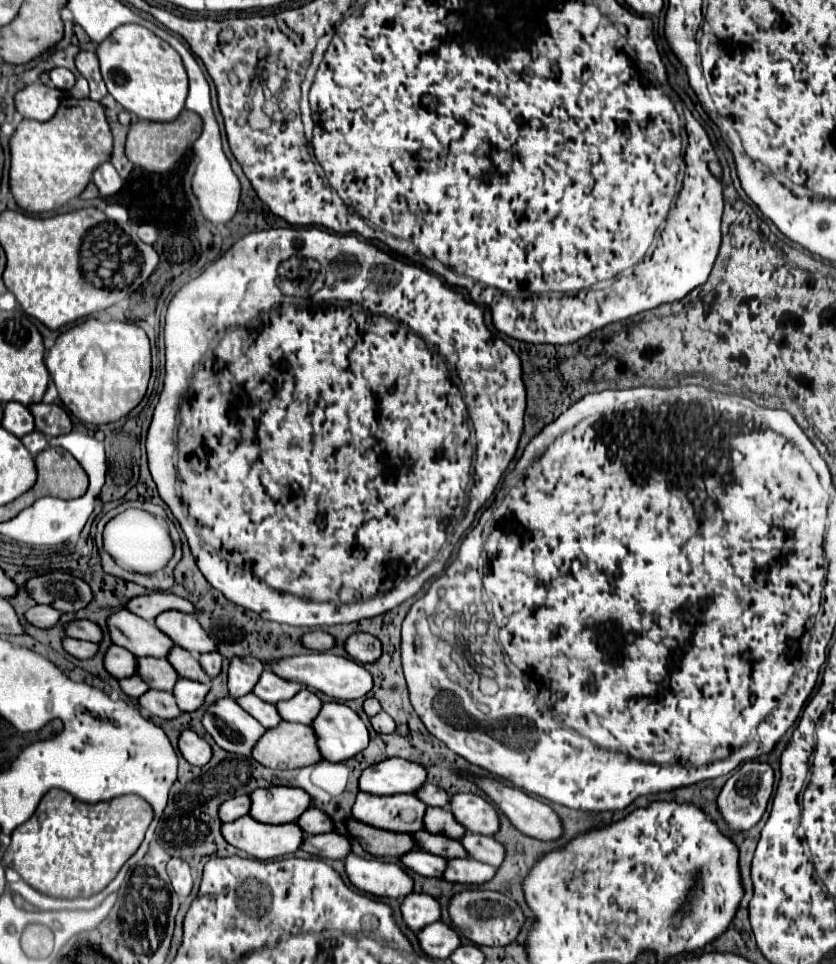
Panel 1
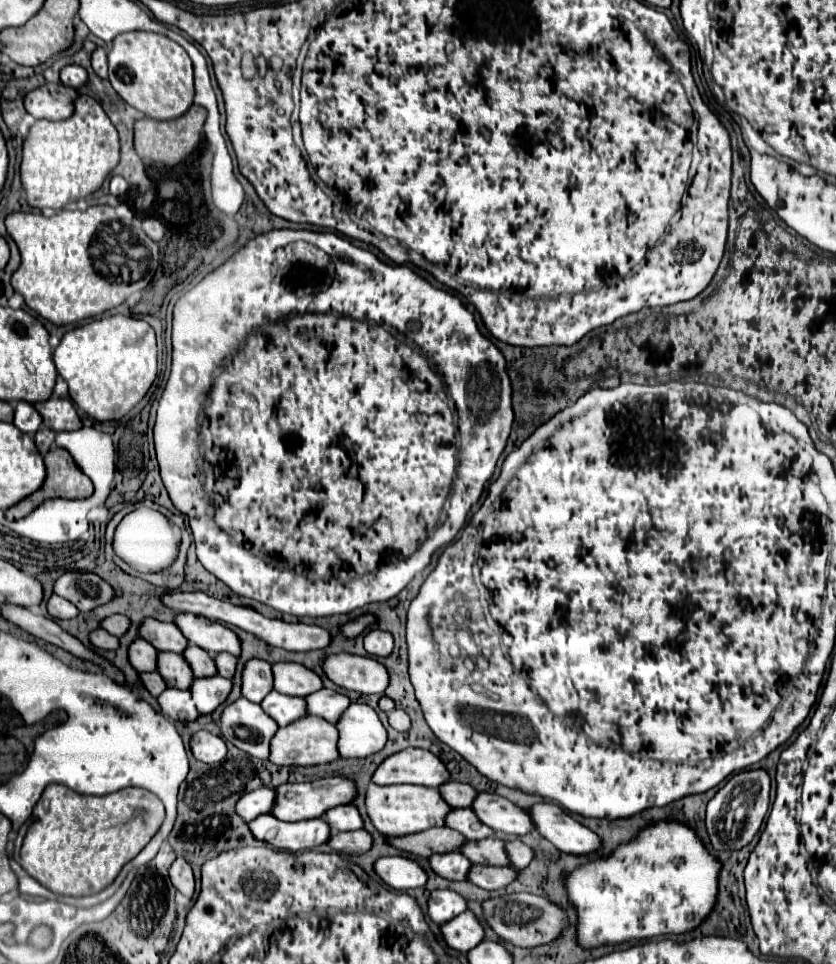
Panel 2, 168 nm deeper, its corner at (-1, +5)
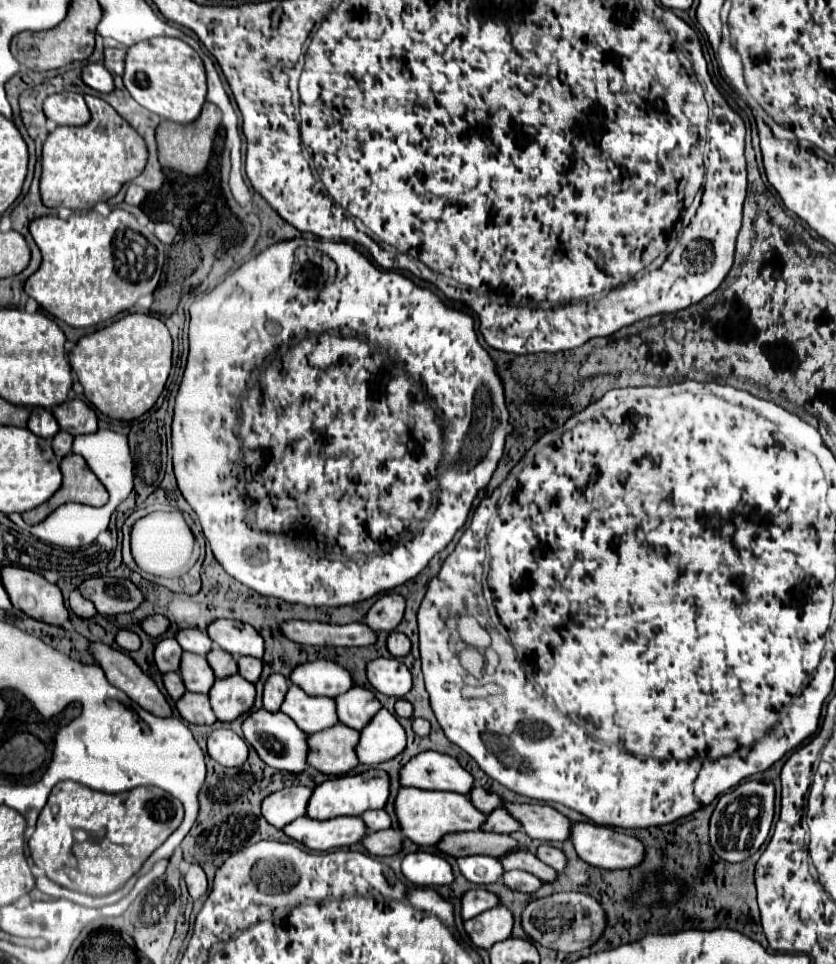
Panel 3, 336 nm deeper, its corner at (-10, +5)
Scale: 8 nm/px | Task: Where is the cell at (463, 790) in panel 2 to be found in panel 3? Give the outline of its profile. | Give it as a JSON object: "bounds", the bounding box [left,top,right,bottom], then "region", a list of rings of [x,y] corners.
{"bounds":[469,786,503,814],"region":[[[479,786],[471,790],[469,798],[471,798],[471,802],[475,802],[475,808],[479,808],[483,814],[491,814],[495,808],[499,808],[503,804],[497,794],[487,792],[487,790],[479,788]]]}

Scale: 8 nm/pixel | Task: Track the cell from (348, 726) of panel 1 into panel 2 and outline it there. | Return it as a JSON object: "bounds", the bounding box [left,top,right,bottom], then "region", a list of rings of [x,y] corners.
{"bounds":[336,704,386,758],"region":[[[350,704],[346,708],[346,712],[340,716],[340,720],[336,722],[338,726],[338,752],[342,758],[366,758],[378,750],[384,748],[386,744],[386,730],[378,718],[378,714],[374,712],[374,708],[370,708],[368,704]]]}

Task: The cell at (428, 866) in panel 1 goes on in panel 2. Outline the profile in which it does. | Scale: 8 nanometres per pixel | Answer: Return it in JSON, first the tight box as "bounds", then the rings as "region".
{"bounds":[428,852,472,880],"region":[[[460,852],[434,854],[428,858],[428,862],[430,862],[430,868],[446,880],[466,880],[466,872],[472,866],[472,862]]]}

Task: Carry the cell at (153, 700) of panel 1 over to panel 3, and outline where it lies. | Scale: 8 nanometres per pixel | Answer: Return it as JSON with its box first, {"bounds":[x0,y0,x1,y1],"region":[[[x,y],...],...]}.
{"bounds":[177,692,217,724],"region":[[[185,692],[185,696],[177,702],[177,710],[181,718],[191,724],[215,724],[217,722],[207,694]]]}

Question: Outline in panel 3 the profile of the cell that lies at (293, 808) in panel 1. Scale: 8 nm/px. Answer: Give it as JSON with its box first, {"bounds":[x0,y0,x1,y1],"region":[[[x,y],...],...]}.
{"bounds":[307,770,391,820],"region":[[[367,770],[355,776],[331,778],[313,790],[313,796],[307,806],[307,816],[315,820],[329,820],[337,816],[361,816],[367,810],[385,808],[389,800],[389,786],[391,786],[391,778],[385,770]]]}

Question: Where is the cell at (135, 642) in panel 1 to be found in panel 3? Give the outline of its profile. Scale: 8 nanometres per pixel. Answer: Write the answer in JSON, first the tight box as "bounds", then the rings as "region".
{"bounds":[175,630,213,654],"region":[[[181,630],[181,632],[177,632],[175,638],[177,638],[179,646],[183,646],[187,652],[193,652],[193,654],[209,654],[213,648],[213,640],[207,636],[207,632]]]}

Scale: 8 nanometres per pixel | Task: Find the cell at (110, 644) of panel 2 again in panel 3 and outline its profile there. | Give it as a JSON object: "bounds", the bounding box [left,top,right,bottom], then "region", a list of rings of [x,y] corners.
{"bounds":[117,630,141,650],"region":[[[121,630],[119,634],[117,634],[117,644],[123,648],[123,650],[139,650],[141,648],[141,640],[139,640],[139,636],[137,634],[133,634],[133,632],[129,632],[129,630]]]}

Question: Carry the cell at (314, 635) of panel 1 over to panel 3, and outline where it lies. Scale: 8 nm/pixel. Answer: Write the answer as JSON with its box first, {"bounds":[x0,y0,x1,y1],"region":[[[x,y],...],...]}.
{"bounds":[365,594,405,630],"region":[[[385,594],[381,596],[365,616],[365,624],[373,630],[395,630],[405,612],[405,598],[401,594]]]}

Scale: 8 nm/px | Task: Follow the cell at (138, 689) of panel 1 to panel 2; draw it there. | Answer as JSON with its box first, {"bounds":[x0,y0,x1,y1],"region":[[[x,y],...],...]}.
{"bounds":[140,672,166,698],"region":[[[146,672],[146,674],[140,674],[140,680],[142,680],[144,688],[146,688],[154,698],[156,698],[158,694],[162,694],[164,688],[166,688],[166,682],[162,680],[162,676],[160,676],[158,672]]]}

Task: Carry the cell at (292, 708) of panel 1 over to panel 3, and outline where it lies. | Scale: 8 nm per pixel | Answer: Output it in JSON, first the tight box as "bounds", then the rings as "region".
{"bounds":[335,686,381,730],"region":[[[363,686],[351,688],[351,692],[337,696],[335,702],[339,720],[355,730],[365,728],[371,722],[371,716],[375,716],[375,712],[379,712],[381,708],[381,702],[375,698],[375,692]]]}

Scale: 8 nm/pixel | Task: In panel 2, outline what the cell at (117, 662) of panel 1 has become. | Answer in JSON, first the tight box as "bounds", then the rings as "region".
{"bounds":[128,640,156,672],"region":[[[134,640],[128,648],[128,660],[136,672],[152,672],[156,670],[156,648],[146,640]]]}

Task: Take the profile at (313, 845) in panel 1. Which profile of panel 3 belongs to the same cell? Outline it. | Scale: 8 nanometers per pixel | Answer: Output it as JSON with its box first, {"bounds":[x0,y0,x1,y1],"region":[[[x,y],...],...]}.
{"bounds":[363,828,403,856],"region":[[[393,828],[379,830],[379,832],[367,834],[367,838],[363,840],[363,846],[373,856],[393,856],[393,854],[401,852],[403,836]]]}

